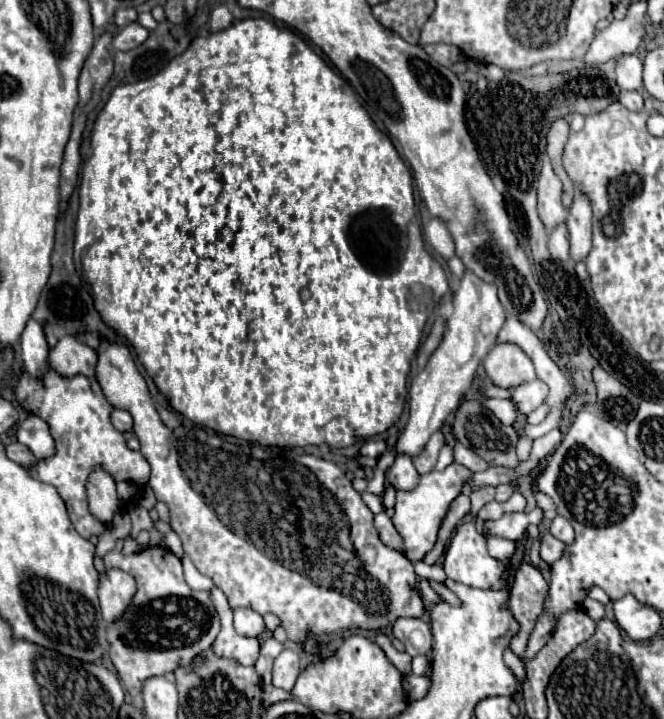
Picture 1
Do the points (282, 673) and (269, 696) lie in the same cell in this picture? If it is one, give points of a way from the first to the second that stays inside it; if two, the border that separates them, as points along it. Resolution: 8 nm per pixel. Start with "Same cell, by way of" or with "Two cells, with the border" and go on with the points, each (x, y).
Two cells, with the border (271, 683), (275, 687), (291, 692)

